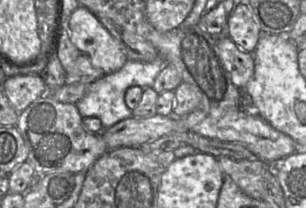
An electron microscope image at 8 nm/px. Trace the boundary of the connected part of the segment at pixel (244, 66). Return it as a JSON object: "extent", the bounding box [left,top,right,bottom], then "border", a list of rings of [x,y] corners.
{"extent":[217,37,254,89],"border":[[[230,37],[217,38],[217,49],[233,84],[244,89],[254,74],[253,54],[242,50]]]}

